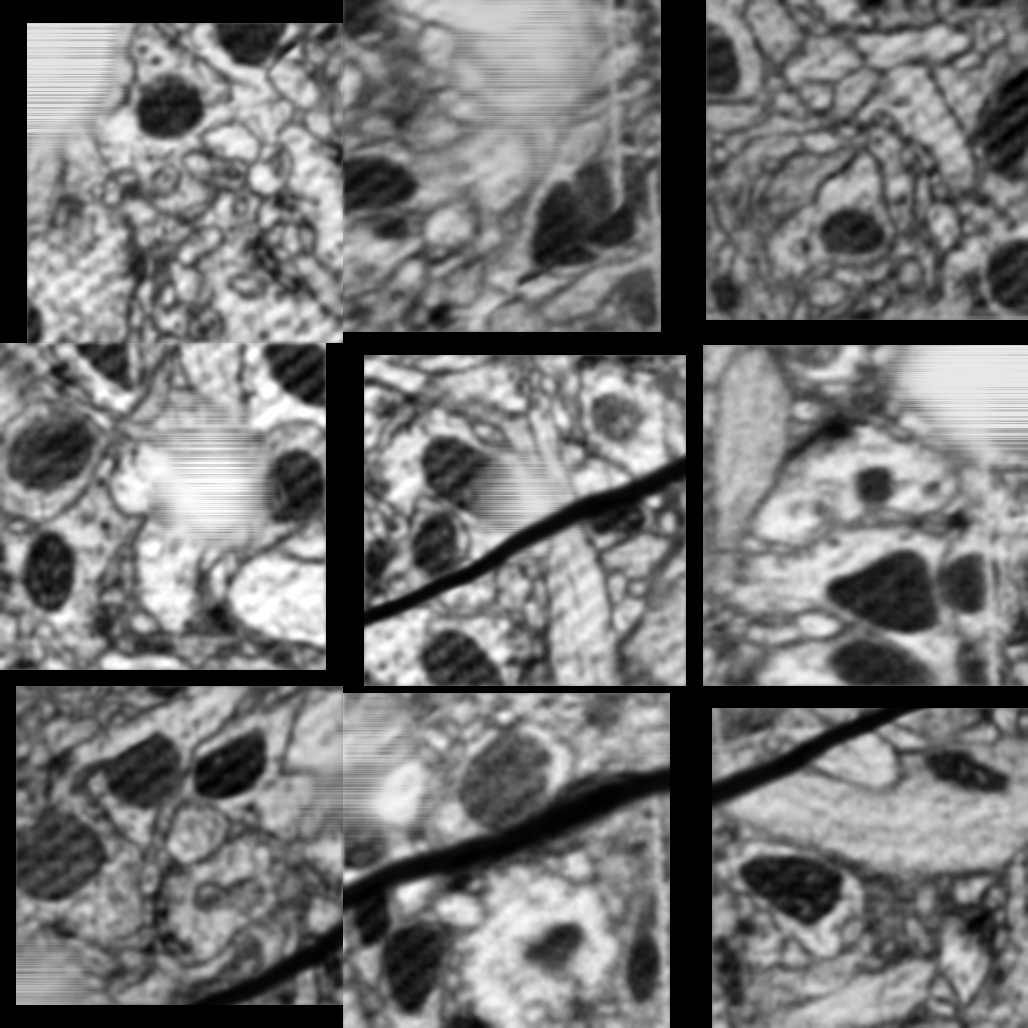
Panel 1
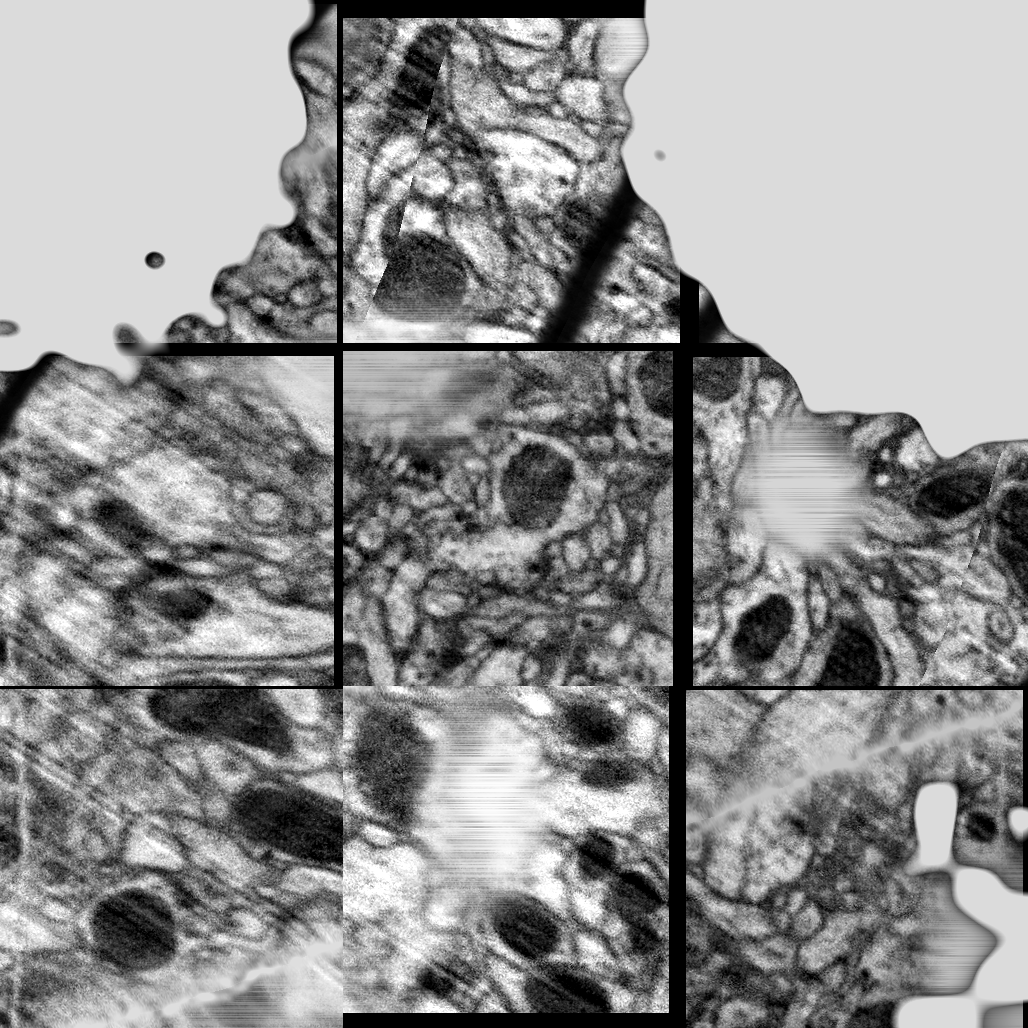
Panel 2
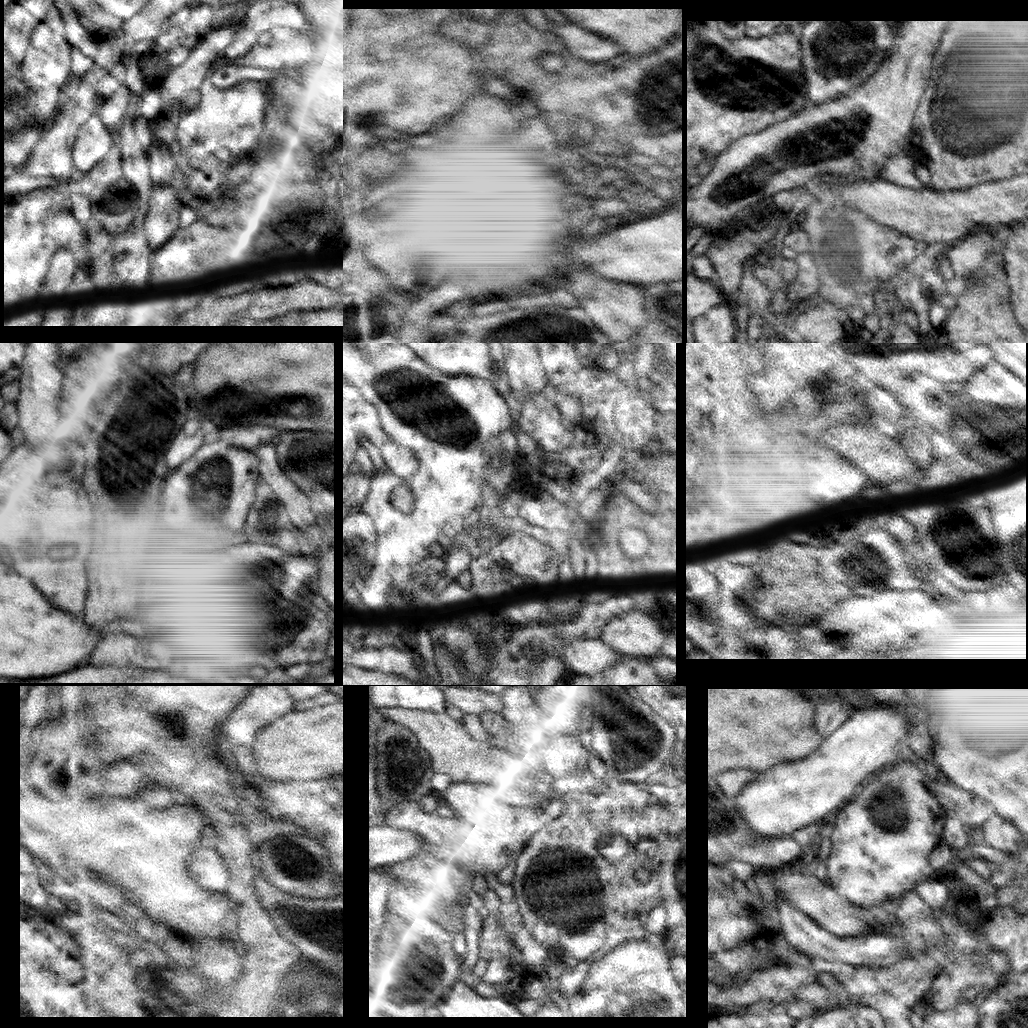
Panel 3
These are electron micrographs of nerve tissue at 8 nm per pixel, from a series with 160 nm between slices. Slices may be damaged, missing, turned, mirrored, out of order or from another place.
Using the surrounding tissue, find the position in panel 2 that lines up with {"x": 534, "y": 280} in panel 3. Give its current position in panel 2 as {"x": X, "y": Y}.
{"x": 196, "y": 640}

